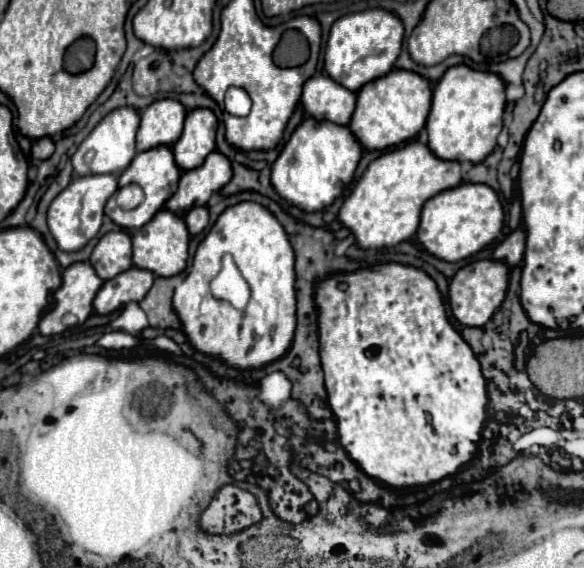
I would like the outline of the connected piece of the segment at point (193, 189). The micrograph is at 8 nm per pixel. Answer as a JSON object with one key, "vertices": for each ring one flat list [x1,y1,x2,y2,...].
{"vertices":[[214,150,208,154,202,166,196,170,186,170,180,178,180,186,172,198,168,198,166,208,180,216,194,206,206,206,210,196,224,188,232,178,230,160]]}

